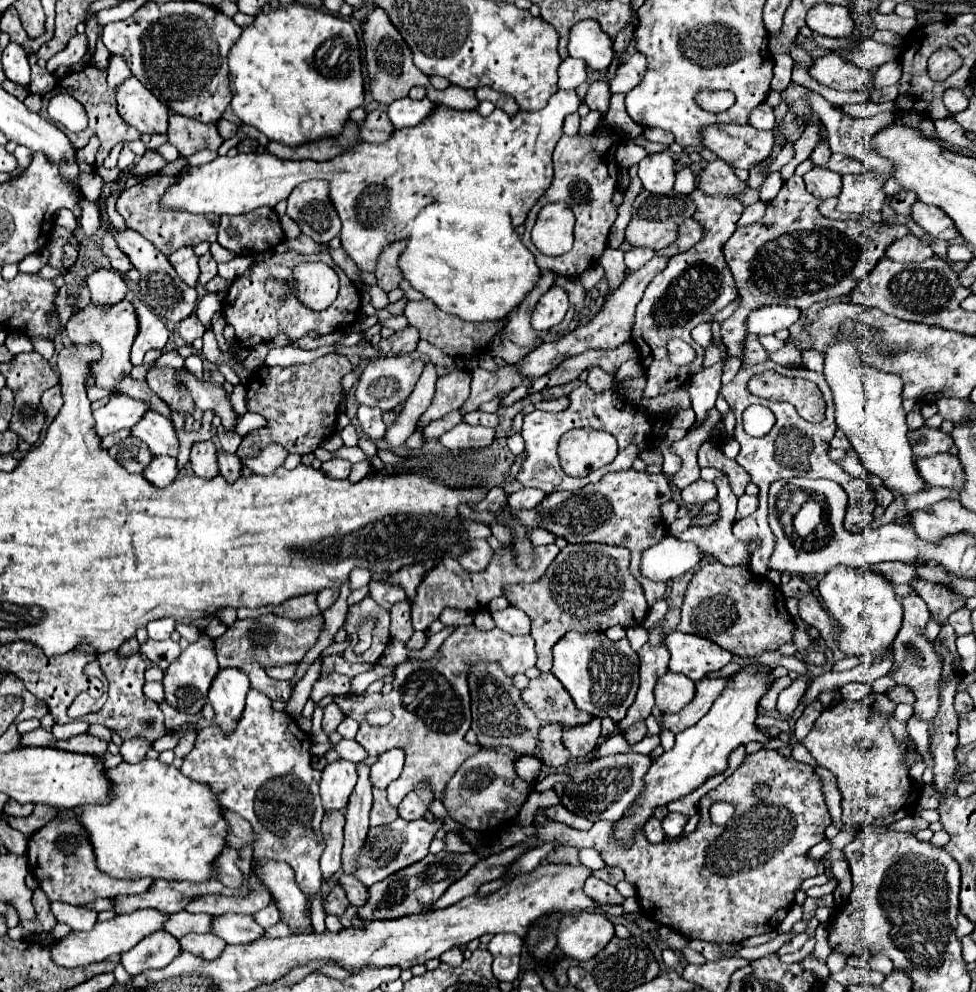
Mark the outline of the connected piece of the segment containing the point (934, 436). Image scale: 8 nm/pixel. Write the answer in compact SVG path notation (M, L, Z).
M923 425L921 429L915 429L909 433L909 441L913 445L915 455L923 457L923 455L933 455L939 451L949 451L949 447L953 445L953 439L949 433L943 433L941 429L933 429Z

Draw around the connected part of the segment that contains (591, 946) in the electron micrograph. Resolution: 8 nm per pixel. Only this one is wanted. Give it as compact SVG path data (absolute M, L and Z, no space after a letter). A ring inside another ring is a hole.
M569 913L557 927L557 947L571 959L587 961L615 935L613 923L601 913Z

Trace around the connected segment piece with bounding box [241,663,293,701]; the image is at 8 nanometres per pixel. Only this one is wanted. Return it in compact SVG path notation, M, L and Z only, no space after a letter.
M257 663L243 665L241 669L247 673L251 689L267 695L271 701L287 701L289 699L293 687L287 681L275 681L275 679L267 677L265 669L261 665L257 665Z

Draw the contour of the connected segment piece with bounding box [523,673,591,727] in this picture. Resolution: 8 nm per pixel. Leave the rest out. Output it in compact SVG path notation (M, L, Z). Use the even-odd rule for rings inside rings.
M551 673L531 679L523 689L523 701L539 715L539 719L543 719L543 723L565 723L565 727L575 727L591 721L591 715L575 707L565 687L561 687L559 679Z

